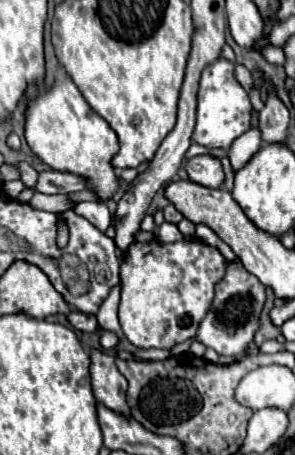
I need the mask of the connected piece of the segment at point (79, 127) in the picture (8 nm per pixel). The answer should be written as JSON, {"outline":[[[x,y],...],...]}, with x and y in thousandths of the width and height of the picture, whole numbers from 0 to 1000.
{"outline":[[[244,174],[190,178],[183,191],[115,213],[88,244],[88,310],[122,345],[183,376],[224,376],[292,393],[298,415],[366,442],[407,411],[380,345],[400,336],[400,305],[373,275],[298,231]]]}

